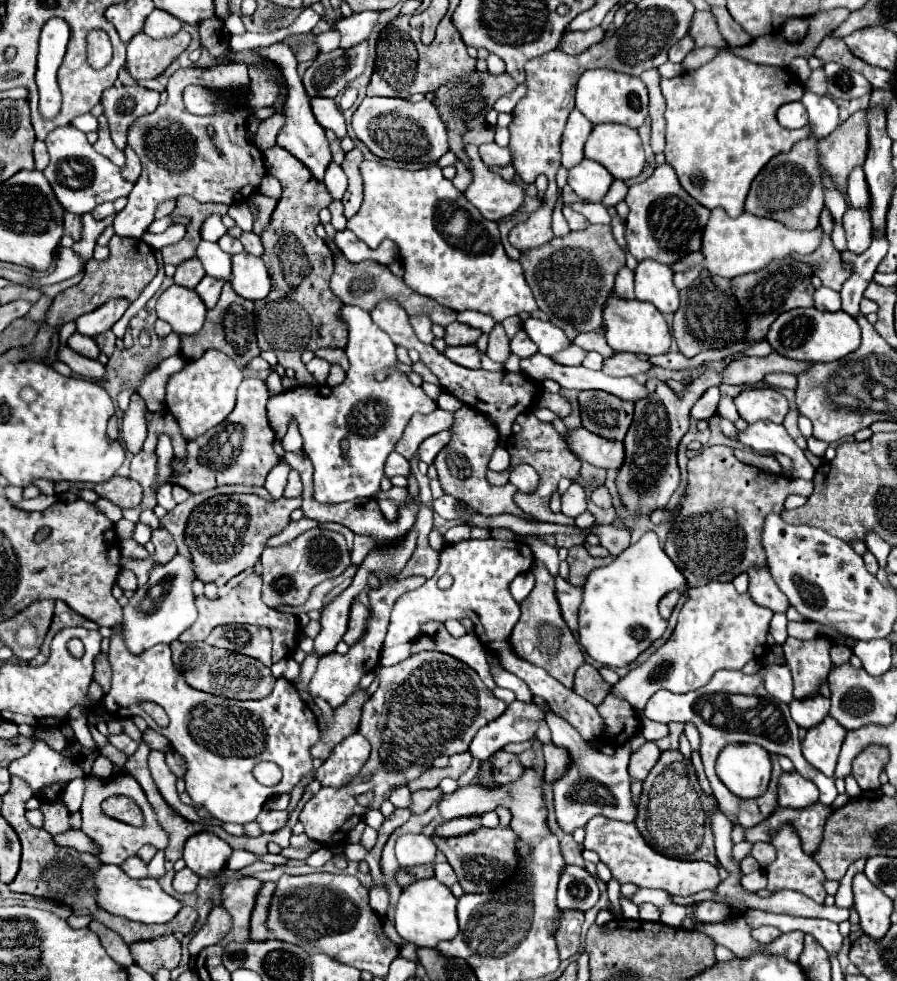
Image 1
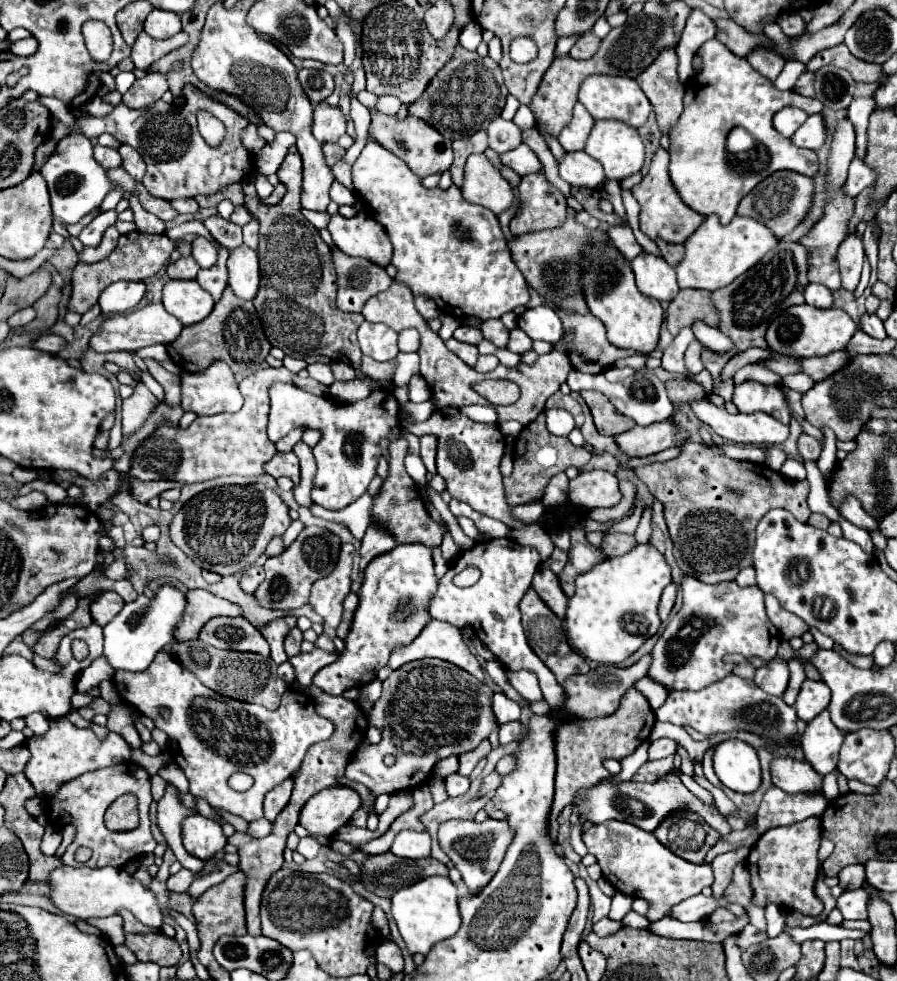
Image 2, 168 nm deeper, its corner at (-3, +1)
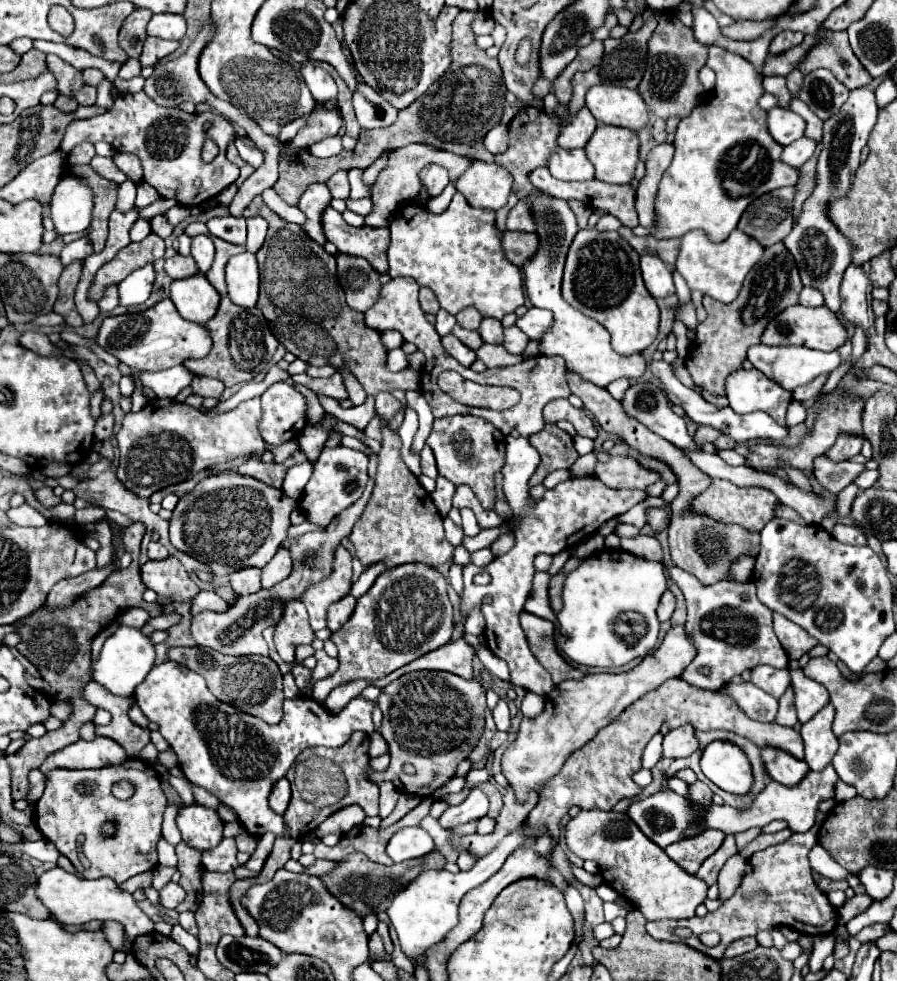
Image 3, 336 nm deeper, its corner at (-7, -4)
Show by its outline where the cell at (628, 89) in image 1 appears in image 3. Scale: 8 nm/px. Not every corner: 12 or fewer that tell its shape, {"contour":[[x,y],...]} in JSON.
{"contour":[[595,85],[587,109],[597,123],[639,131],[649,109],[633,89]]}

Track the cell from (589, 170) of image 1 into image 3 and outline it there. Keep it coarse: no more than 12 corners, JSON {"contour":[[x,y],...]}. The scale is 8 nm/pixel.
{"contour":[[557,147],[549,171],[561,181],[589,181],[593,163],[583,149]]}

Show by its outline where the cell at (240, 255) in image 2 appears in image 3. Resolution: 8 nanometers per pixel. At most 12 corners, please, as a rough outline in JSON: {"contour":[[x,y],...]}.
{"contour":[[253,253],[229,259],[227,295],[253,307],[259,295],[259,269]]}

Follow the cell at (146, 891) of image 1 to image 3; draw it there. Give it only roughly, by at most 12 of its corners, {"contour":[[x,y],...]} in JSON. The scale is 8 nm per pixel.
{"contour":[[61,867],[39,877],[37,895],[59,923],[123,923],[133,939],[155,923],[107,877]]}

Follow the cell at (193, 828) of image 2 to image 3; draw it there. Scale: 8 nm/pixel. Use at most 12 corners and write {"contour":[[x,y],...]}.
{"contour":[[203,805],[183,807],[177,827],[197,851],[223,839],[219,815]]}

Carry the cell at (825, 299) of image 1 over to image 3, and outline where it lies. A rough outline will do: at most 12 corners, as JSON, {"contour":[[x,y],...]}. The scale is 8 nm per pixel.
{"contour":[[803,287],[799,303],[803,307],[821,307],[823,293]]}

